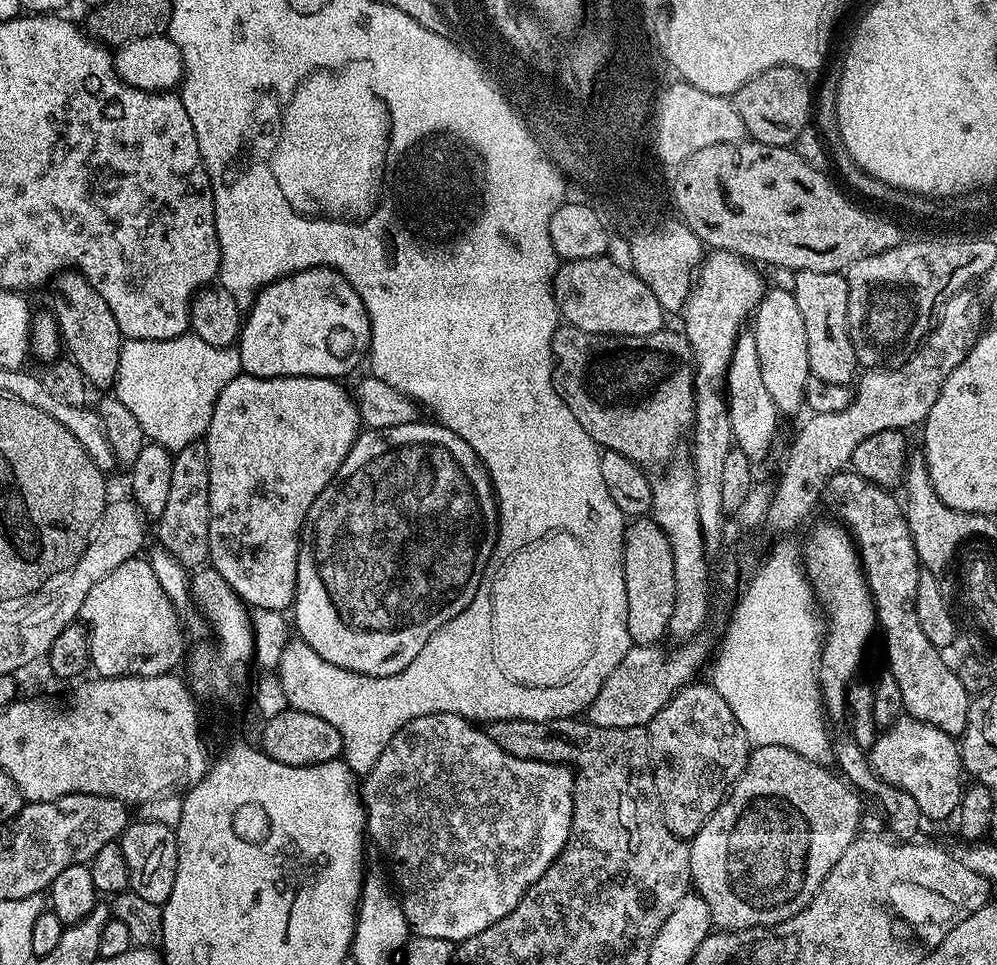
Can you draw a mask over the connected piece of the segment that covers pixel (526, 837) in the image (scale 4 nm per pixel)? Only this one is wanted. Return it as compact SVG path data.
M430 714L419 716L408 724L403 724L390 738L390 742L376 759L376 765L363 777L362 803L366 817L366 832L374 843L380 847L382 855L388 859L392 867L391 879L394 881L395 891L400 897L400 905L408 919L408 927L416 936L422 938L442 938L459 942L466 938L474 938L474 934L482 934L494 922L506 918L510 910L518 906L520 899L546 874L548 867L558 858L558 854L566 846L572 833L572 811L574 798L572 797L572 781L574 772L567 764L553 764L550 760L527 760L514 758L514 754L506 754L502 746L498 746L488 736L487 731L480 732L471 720L463 720L458 714Z

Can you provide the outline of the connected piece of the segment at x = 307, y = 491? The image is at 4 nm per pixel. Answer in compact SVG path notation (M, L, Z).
M241 374L231 380L224 389L216 396L216 405L214 406L214 414L210 418L210 426L206 433L206 443L209 452L209 474L210 474L210 502L208 509L210 510L210 550L208 551L208 559L210 566L218 574L222 574L222 578L226 578L226 582L236 592L236 597L243 600L249 609L255 610L261 608L262 610L274 610L275 612L284 614L291 609L292 604L296 601L296 575L298 574L298 546L300 545L300 531L304 525L306 514L310 510L310 506L314 502L314 498L318 498L318 494L322 494L322 490L326 490L326 486L334 478L334 474L342 466L342 462L346 462L346 454L350 454L350 450L354 446L357 436L362 431L360 423L360 415L356 409L355 399L343 388L341 381L336 378L329 378L326 376L249 376Z

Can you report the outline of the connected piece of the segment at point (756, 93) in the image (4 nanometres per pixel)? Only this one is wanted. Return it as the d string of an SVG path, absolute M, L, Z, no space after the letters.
M786 66L771 68L747 80L730 100L738 110L738 118L742 118L745 133L758 144L779 148L795 145L795 140L805 135L814 111L814 88L808 80L805 73Z

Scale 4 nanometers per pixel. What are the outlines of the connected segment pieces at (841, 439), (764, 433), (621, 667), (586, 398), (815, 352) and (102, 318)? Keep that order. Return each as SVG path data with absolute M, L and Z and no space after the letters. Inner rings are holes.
M972 290L951 293L943 301L938 319L928 335L913 351L917 352L901 368L877 366L867 369L855 381L852 401L846 410L838 410L838 414L813 412L807 417L809 420L797 430L792 449L784 460L784 469L780 472L776 493L768 504L768 512L766 508L766 524L768 520L774 531L792 534L788 532L794 531L811 514L816 503L821 503L830 477L849 467L854 450L861 442L866 442L870 434L923 425L930 414L930 406L938 402L946 378L960 365L962 358L966 358L977 338L981 300L977 296Z
M741 331L736 338L736 345L728 363L726 377L726 403L728 421L732 427L732 439L735 447L746 454L753 462L760 462L768 456L772 443L776 440L776 419L778 413L774 400L766 390L762 379L762 366L758 362L758 342L751 331Z
M681 643L673 652L663 652L660 646L633 646L614 666L614 674L602 682L602 690L586 710L588 723L607 728L644 728L680 689L697 679L696 671L703 666L708 648L696 643Z
M561 326L557 328L552 339L552 385L558 390L562 402L566 402L566 406L570 406L570 414L574 414L574 418L578 418L582 430L586 430L586 434L590 434L592 441L601 449L626 454L626 458L630 458L630 462L634 462L645 470L660 467L663 469L665 466L671 465L673 463L672 455L675 454L680 439L684 435L684 439L689 435L696 419L696 369L692 358L692 347L689 346L683 331L668 331L661 330L649 336L602 336L599 332L587 332L571 326Z
M806 270L795 273L793 280L796 281L790 284L790 290L798 302L802 323L806 326L809 373L822 382L851 385L857 379L858 365L848 333L850 290L847 275L844 272Z
M75 270L57 272L50 281L51 288L50 311L60 328L67 355L80 367L85 380L93 389L111 389L116 382L122 337L118 322L114 322L114 314L110 314L110 306L106 306L102 294L98 294L98 290L86 282L83 274Z

